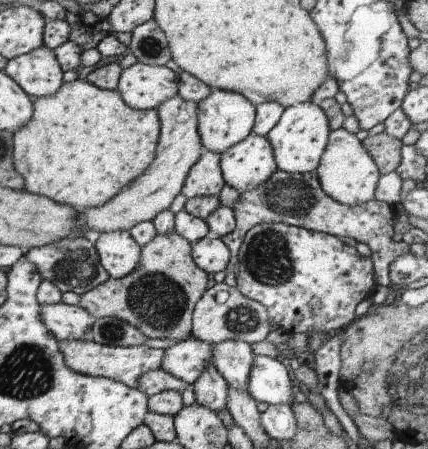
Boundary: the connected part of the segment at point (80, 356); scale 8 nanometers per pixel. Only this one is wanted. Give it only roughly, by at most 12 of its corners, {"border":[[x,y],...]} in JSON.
{"border":[[59,341],[65,364],[139,390],[165,350]]}

